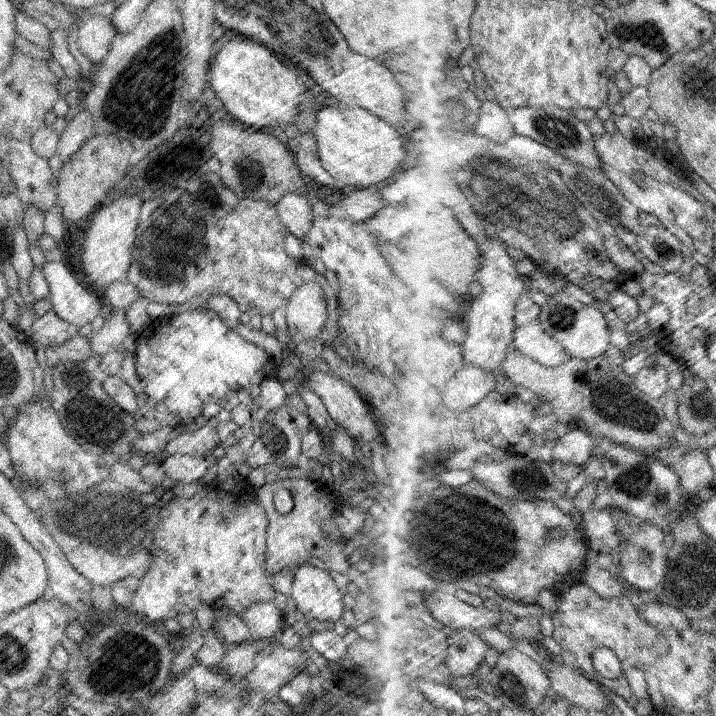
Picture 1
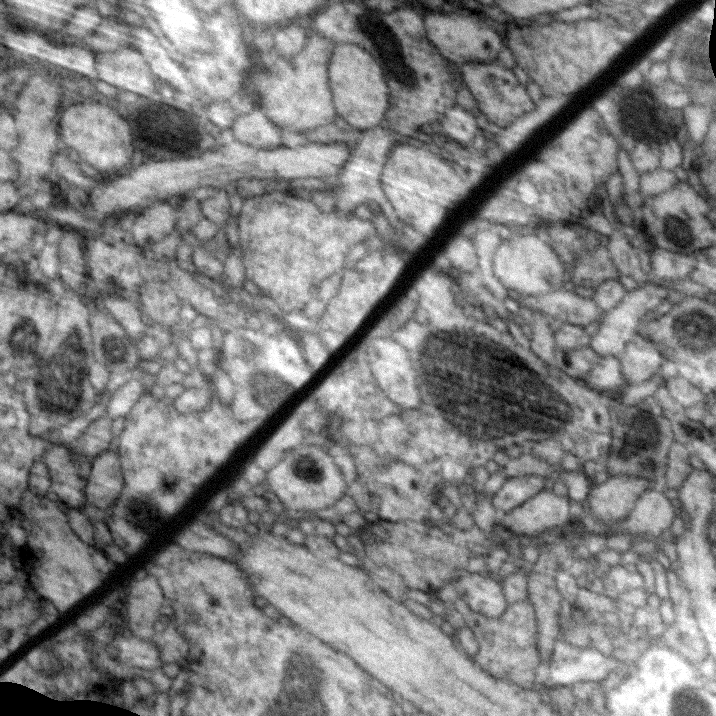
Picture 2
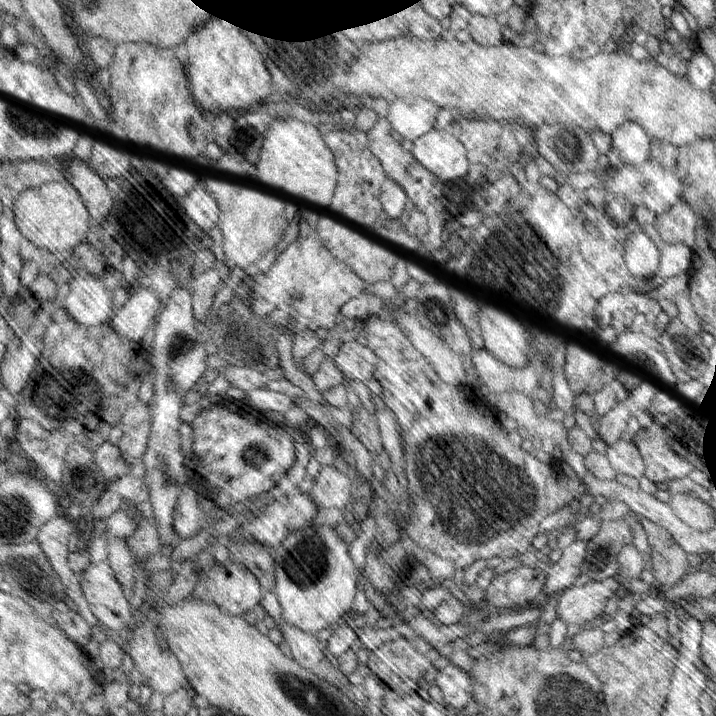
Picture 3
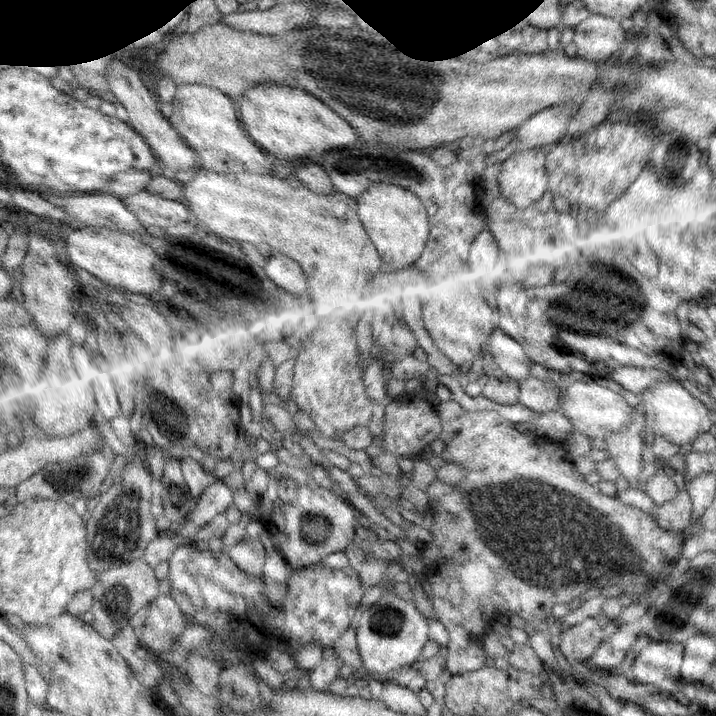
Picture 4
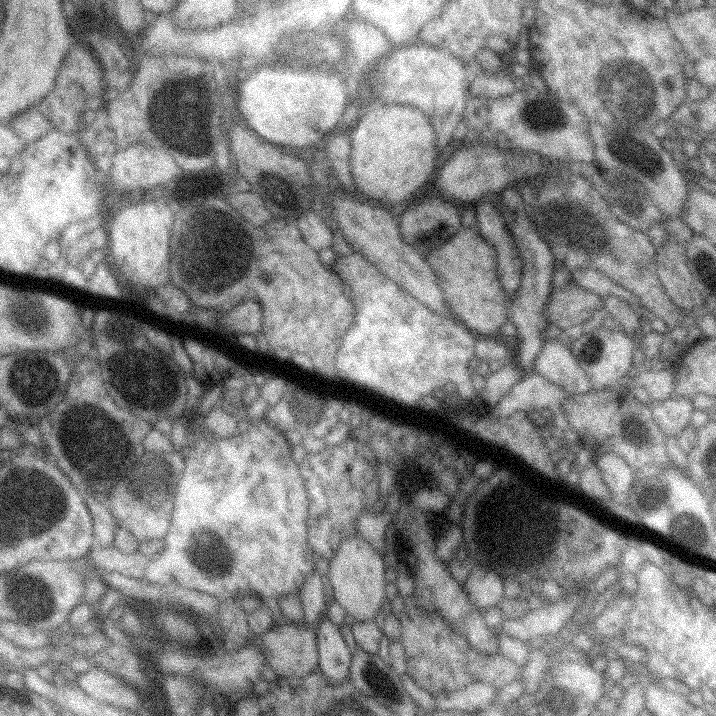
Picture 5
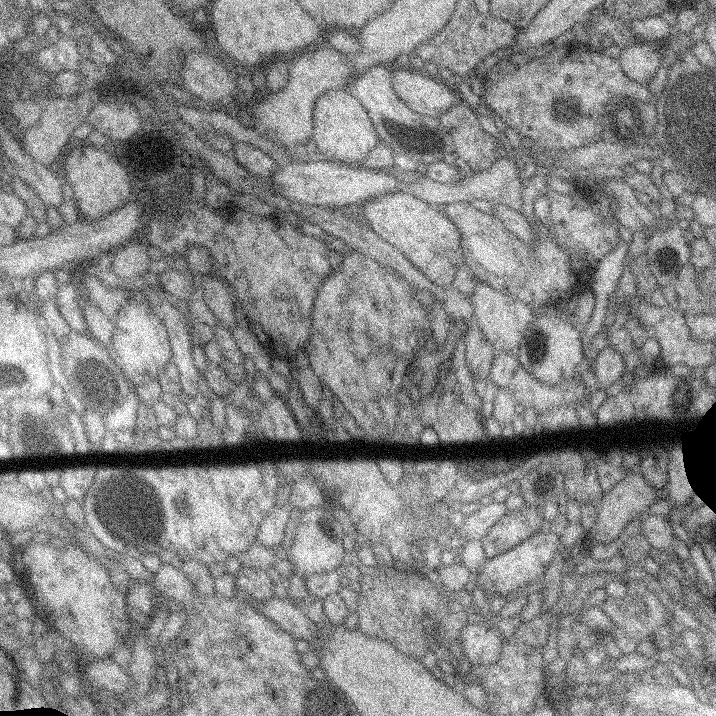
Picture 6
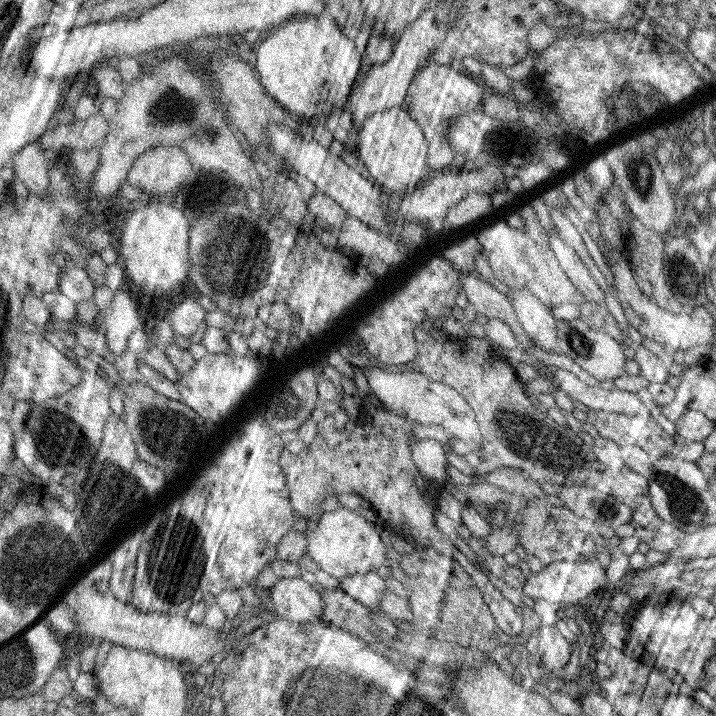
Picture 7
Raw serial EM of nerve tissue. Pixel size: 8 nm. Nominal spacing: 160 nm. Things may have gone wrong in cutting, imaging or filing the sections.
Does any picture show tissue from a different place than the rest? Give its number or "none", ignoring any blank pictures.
none

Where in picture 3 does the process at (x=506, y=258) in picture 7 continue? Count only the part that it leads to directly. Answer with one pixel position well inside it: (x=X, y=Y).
(x=514, y=271)

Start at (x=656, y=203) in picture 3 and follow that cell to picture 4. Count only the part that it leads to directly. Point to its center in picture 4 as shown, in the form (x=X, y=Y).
(x=640, y=200)

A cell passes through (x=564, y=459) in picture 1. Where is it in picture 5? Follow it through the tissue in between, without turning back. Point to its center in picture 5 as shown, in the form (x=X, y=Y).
(x=616, y=473)

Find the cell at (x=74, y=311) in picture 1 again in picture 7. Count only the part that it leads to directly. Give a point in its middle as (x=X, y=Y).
(x=124, y=317)

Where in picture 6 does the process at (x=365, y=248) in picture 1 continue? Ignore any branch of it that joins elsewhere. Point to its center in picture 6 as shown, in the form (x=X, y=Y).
(x=361, y=339)

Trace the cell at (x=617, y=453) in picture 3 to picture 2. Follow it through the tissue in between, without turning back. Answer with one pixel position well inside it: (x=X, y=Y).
(x=639, y=362)

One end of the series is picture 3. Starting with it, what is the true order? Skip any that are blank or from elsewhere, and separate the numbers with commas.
3, 4, 2, 6, 7, 5, 1

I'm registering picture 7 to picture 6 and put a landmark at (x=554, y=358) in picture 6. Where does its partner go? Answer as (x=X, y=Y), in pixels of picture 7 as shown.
(x=587, y=351)

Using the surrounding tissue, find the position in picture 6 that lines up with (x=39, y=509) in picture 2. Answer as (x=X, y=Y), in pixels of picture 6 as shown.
(x=15, y=498)

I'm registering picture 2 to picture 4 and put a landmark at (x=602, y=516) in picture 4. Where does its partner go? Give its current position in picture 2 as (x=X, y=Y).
(x=518, y=365)

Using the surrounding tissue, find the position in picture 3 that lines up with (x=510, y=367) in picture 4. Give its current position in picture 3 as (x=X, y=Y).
(x=442, y=293)

